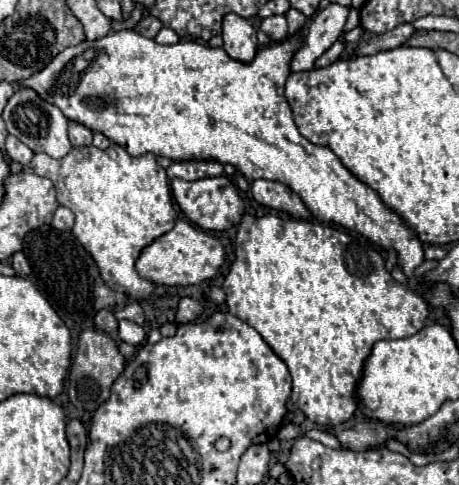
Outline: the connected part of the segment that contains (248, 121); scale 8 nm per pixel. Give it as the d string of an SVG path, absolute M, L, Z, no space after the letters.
M122 29L96 41L82 41L76 47L66 47L48 63L48 67L24 81L18 81L18 87L34 89L44 101L58 105L70 121L106 135L112 143L122 145L134 157L154 153L172 161L214 159L222 165L234 165L248 179L262 177L286 183L296 195L300 195L316 219L326 223L334 221L336 225L362 233L384 249L396 249L398 265L410 277L414 267L424 261L422 243L416 235L396 213L386 209L378 193L358 181L328 147L310 143L294 125L292 109L284 97L284 83L290 75L292 53L298 47L300 39L292 37L284 43L260 49L254 61L244 65L230 59L224 49L212 49L194 41L160 45L136 31Z

